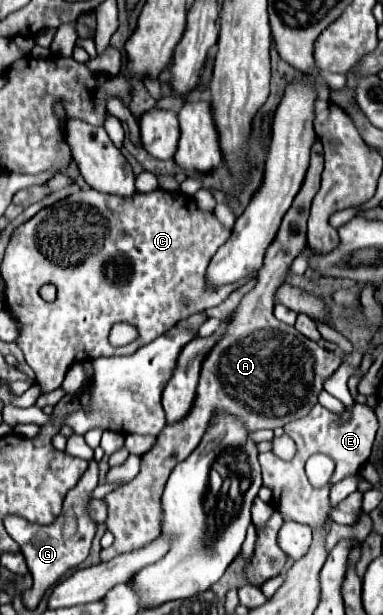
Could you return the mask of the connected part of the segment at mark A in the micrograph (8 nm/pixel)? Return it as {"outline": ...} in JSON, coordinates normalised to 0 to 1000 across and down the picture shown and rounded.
{"outline":[[[828,226],[812,239],[812,265],[775,314],[760,340],[734,359],[718,395],[697,405],[687,441],[671,447],[671,463],[650,473],[624,499],[608,506],[587,545],[572,558],[540,574],[525,593],[525,616],[514,626],[514,642],[499,668],[457,688],[436,688],[410,707],[405,724],[368,743],[363,772],[311,795],[274,805],[279,818],[279,860],[300,870],[290,889],[264,893],[264,912],[290,912],[305,902],[342,899],[379,889],[415,873],[415,844],[420,844],[420,802],[441,779],[441,769],[462,753],[488,746],[509,727],[525,720],[551,678],[567,668],[624,678],[645,701],[671,698],[718,698],[739,694],[765,681],[786,681],[828,655],[828,642],[843,633],[843,620],[864,613],[890,593],[890,580],[869,571],[843,567],[833,558],[786,545],[770,532],[734,525],[713,512],[718,476],[739,463],[744,444],[755,441],[760,424],[802,398],[796,372],[807,356],[807,340],[822,314],[833,311],[833,294],[843,281],[843,236]]]}

